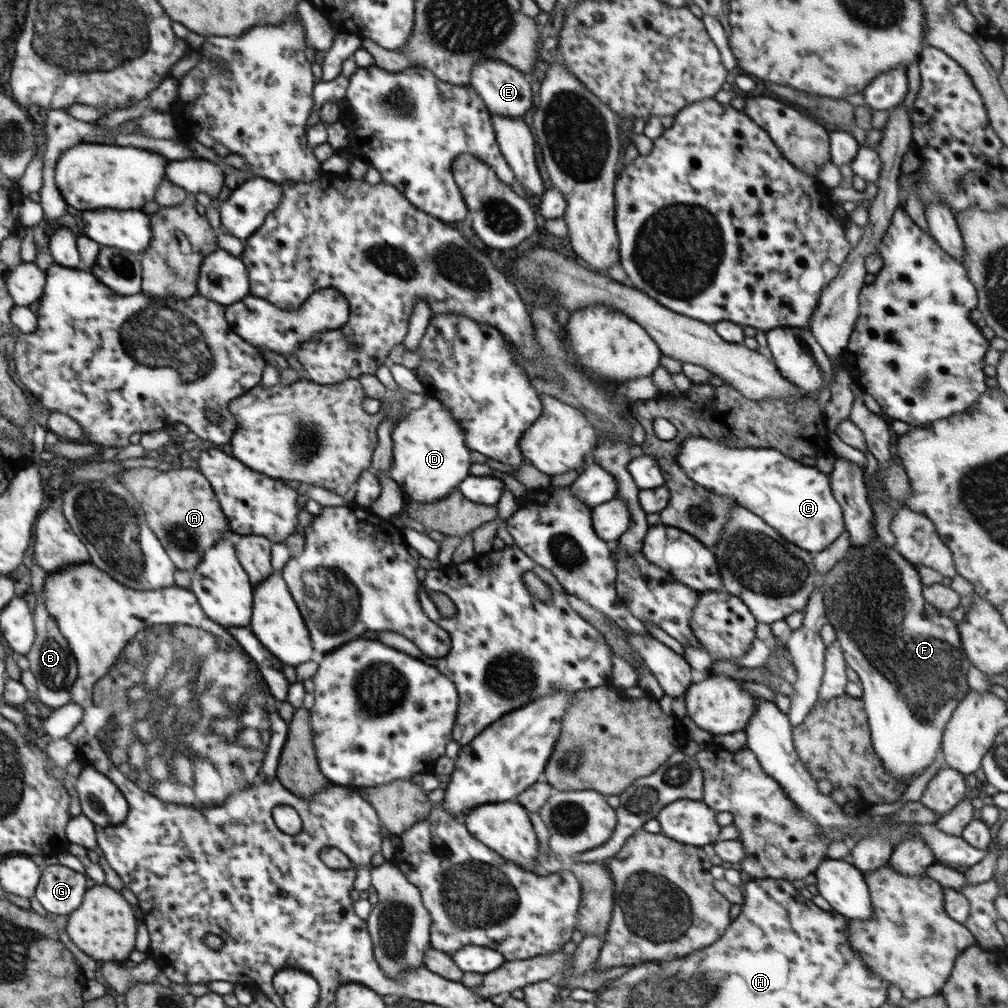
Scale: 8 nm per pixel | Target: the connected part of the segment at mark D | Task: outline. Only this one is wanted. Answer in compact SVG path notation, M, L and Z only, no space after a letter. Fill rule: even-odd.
M424 395L424 404L422 404L421 408L416 408L416 410L412 410L410 414L408 414L408 418L400 421L393 429L391 433L391 437L393 440L393 455L392 455L392 466L390 468L390 478L398 484L398 486L401 488L402 492L404 492L405 495L408 495L408 499L405 502L411 503L412 501L415 502L415 504L420 503L431 503L434 501L439 501L440 499L443 499L444 497L448 496L454 488L458 487L460 483L462 483L466 478L468 478L469 474L468 471L470 470L470 465L472 462L470 461L470 449L466 446L465 441L465 432L464 429L460 426L460 423L452 418L452 414L448 412L442 406L442 402L440 400L431 399L430 396Z

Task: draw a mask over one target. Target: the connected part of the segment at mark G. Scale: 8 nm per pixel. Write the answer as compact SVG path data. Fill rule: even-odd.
M48 859L42 867L35 896L47 912L60 917L74 912L82 904L86 891L84 873Z

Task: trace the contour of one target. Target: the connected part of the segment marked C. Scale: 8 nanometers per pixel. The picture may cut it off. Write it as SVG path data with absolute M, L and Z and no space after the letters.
M690 437L678 449L682 471L704 489L731 496L766 521L792 544L817 553L846 531L843 510L832 494L830 476L788 458L773 447L729 447L709 438Z

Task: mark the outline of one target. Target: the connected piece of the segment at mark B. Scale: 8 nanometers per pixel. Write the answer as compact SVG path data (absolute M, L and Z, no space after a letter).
M31 555L31 583L36 596L36 608L33 614L35 624L35 635L33 645L28 651L27 659L29 660L29 668L38 681L37 693L43 710L49 708L57 709L64 706L70 700L71 686L77 677L77 660L71 652L70 645L59 631L58 625L55 624L54 618L48 614L43 597L43 586L47 573L43 571L36 562L35 556Z

